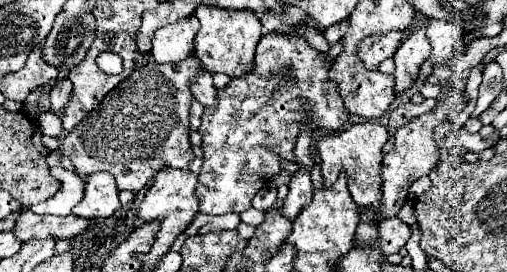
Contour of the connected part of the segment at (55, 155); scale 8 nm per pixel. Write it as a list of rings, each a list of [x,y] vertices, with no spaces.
[[[52,151],[48,155],[48,161],[46,161],[48,163],[48,171],[50,171],[52,177],[56,177],[60,181],[60,189],[52,199],[30,207],[38,215],[70,215],[72,209],[82,199],[82,193],[84,193],[82,179],[74,171],[64,169],[60,159],[62,159],[60,151]]]

